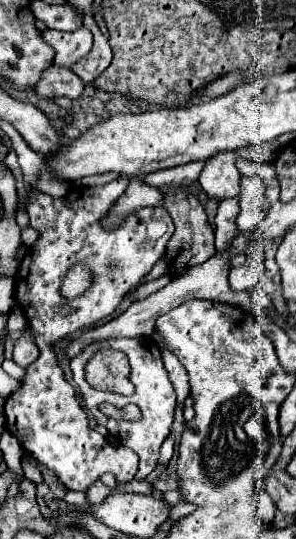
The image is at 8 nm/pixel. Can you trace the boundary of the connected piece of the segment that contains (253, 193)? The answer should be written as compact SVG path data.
M242 177L240 181L242 193L240 193L240 213L236 217L238 233L252 231L252 227L258 227L264 221L264 215L270 209L270 203L264 197L264 183L262 179L254 177Z

